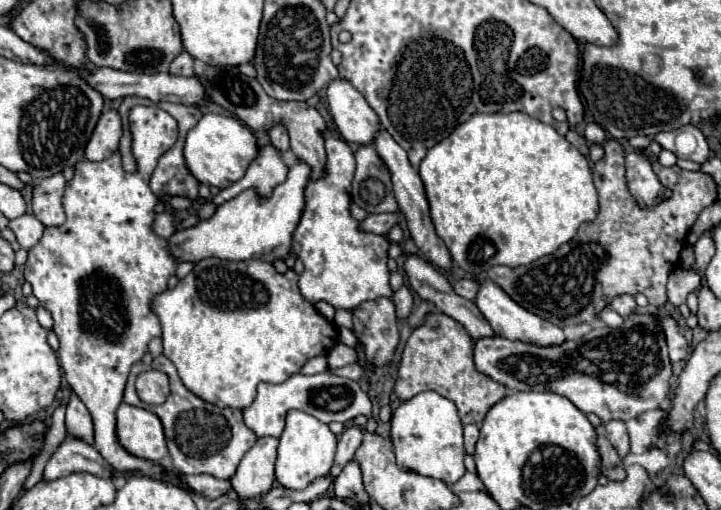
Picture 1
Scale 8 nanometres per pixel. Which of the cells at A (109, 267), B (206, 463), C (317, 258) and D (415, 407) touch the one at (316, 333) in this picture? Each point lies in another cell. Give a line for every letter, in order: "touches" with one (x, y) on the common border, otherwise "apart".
A: touches (156, 313)
B: touches (192, 391)
C: touches (301, 293)
D: apart

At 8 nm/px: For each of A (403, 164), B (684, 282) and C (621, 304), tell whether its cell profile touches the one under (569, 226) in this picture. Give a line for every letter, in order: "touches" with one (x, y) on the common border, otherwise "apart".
A: touches (431, 218)
B: apart
C: apart

